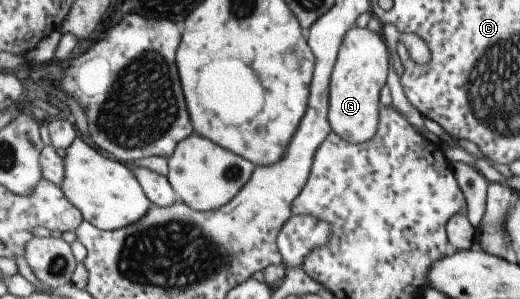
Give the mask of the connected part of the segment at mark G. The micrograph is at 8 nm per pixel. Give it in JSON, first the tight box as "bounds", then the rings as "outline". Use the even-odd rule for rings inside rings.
{"bounds":[327,25,388,143],"outline":[[[355,25],[346,31],[346,35],[340,41],[328,79],[327,122],[331,131],[344,141],[360,143],[372,139],[372,135],[376,133],[380,107],[378,95],[388,73],[386,48],[380,33]]]}

